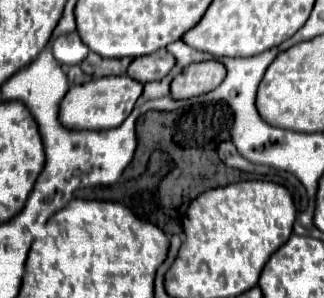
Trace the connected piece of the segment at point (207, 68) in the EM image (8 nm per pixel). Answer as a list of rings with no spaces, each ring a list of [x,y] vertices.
[[[218,60],[208,62],[194,62],[188,68],[184,68],[170,86],[170,96],[174,100],[180,98],[192,98],[206,94],[220,86],[220,82],[226,78],[226,68]]]

